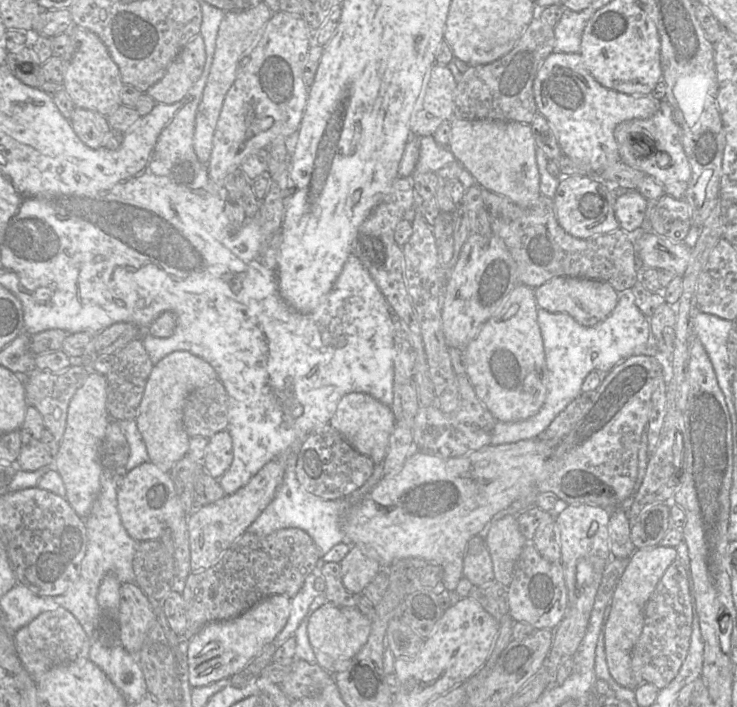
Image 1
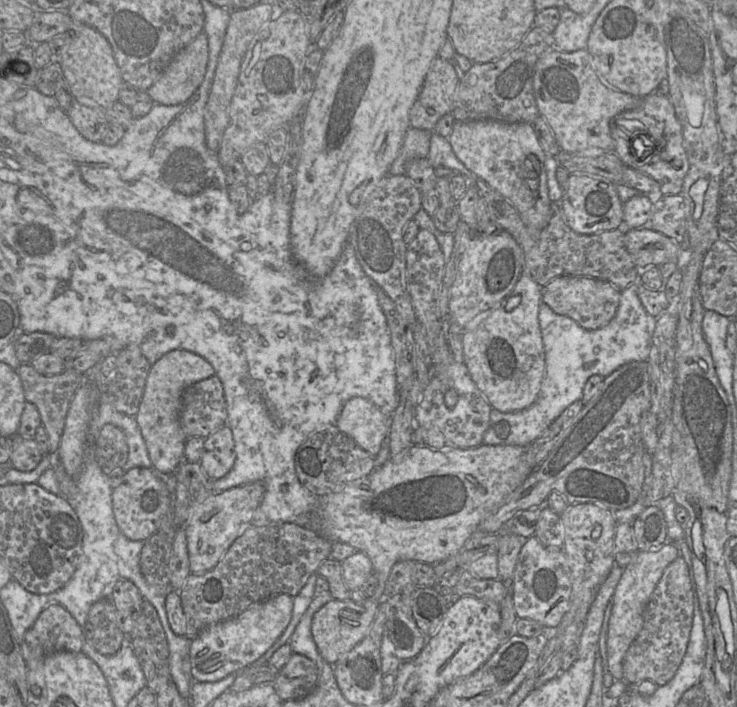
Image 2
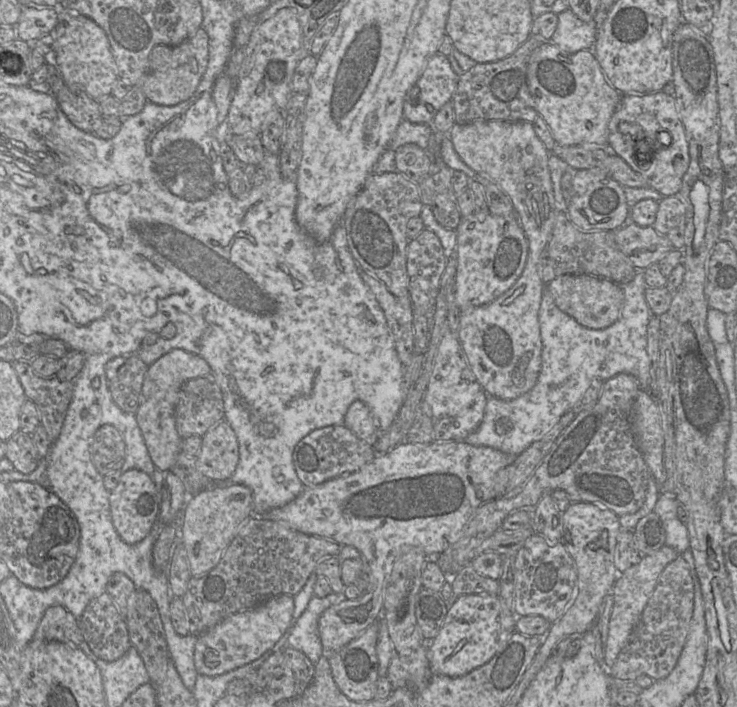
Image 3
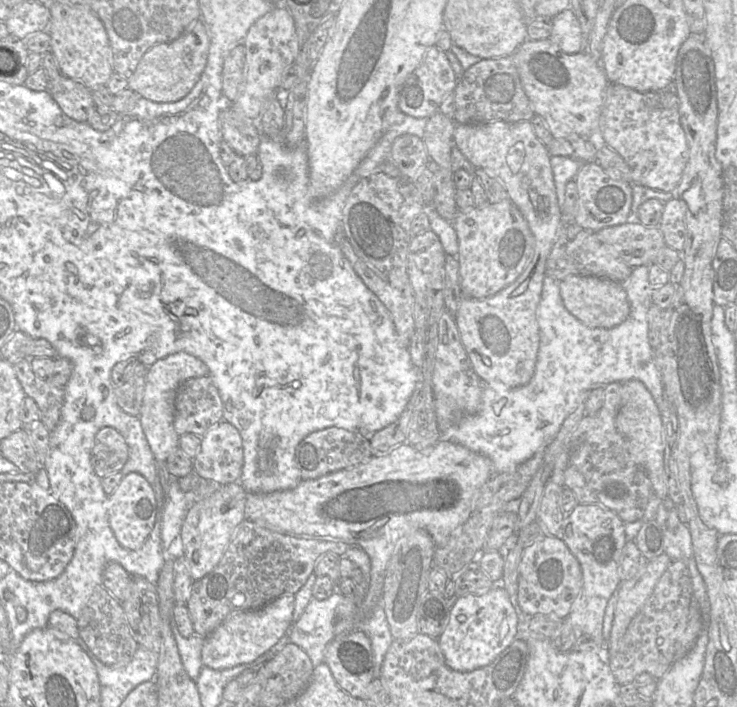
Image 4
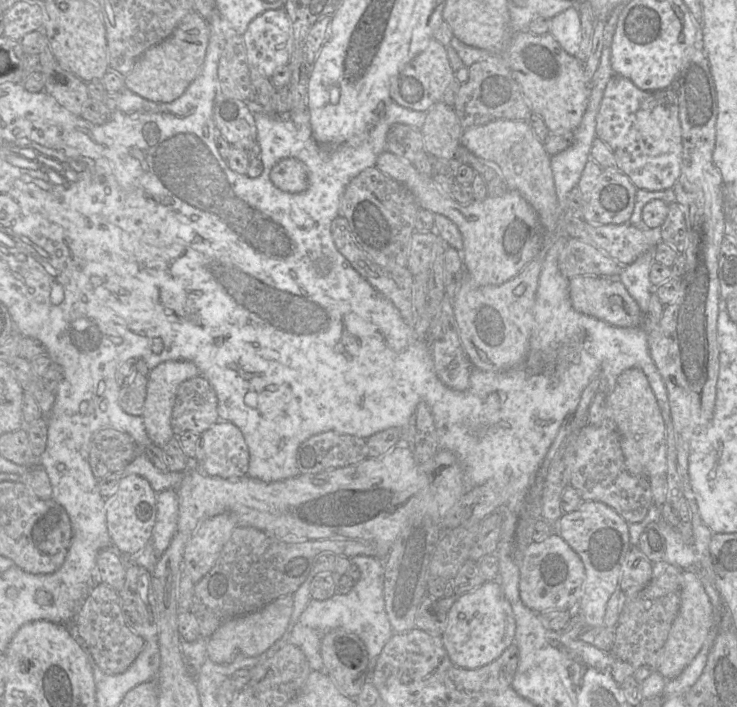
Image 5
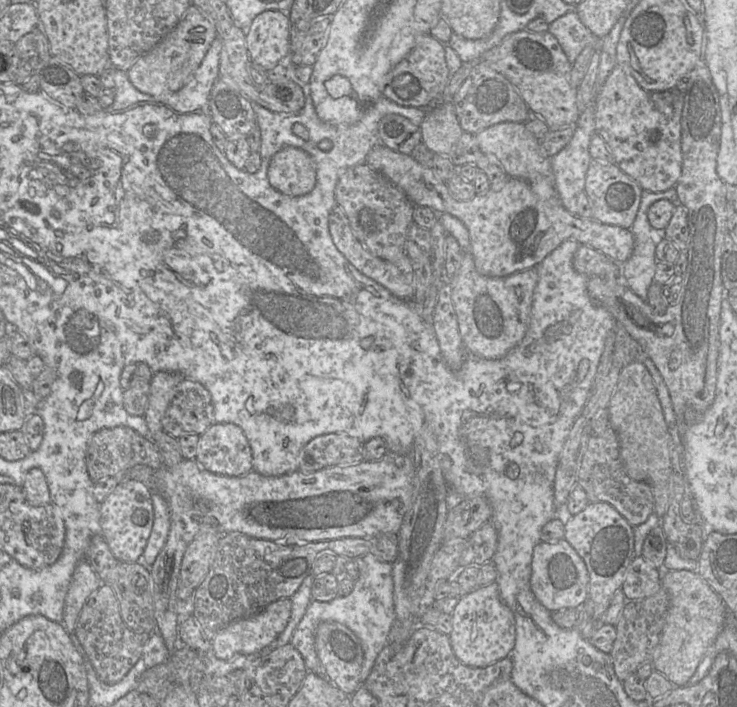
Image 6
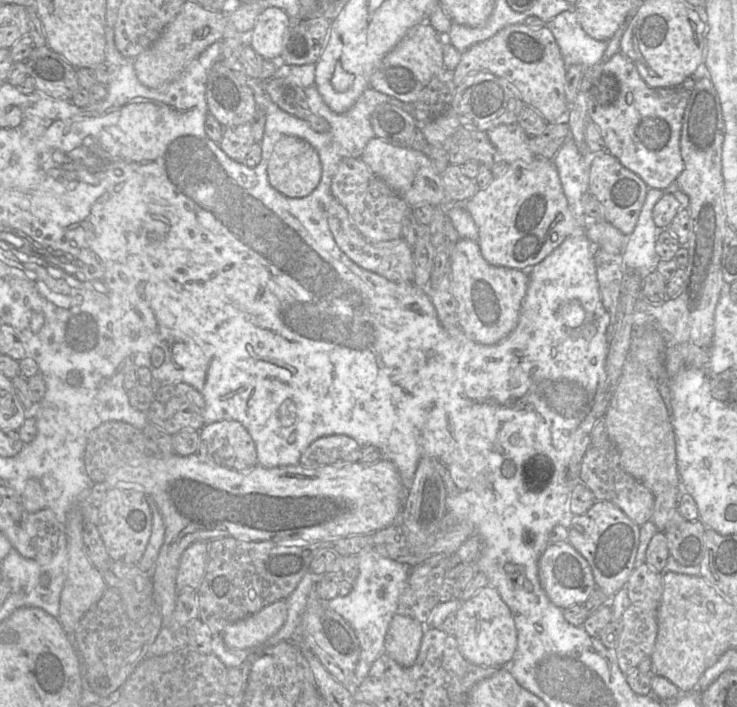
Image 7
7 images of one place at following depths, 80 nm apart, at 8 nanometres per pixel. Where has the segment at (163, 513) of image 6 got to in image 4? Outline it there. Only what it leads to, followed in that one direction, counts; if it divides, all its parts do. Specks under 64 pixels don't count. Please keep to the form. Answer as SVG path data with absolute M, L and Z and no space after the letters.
M170 474L169 491L161 524L161 539L164 550L169 548L177 536L180 536L188 507L189 496L181 490L178 478Z

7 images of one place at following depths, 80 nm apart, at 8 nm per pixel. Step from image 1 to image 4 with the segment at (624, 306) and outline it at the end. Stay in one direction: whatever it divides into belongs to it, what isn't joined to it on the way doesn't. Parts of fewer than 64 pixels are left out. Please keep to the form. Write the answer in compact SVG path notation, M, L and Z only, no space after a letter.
M649 265L634 267L630 276L620 282L628 296L630 313L624 322L612 328L591 328L577 320L563 304L559 281L545 275L537 309L540 347L532 379L526 385L512 389L500 382L483 384L479 411L473 415L462 416L456 424L443 431L442 436L487 456L492 462L494 473L505 473L513 472L537 451L546 448L564 420L578 407L582 397L587 397L596 387L603 388L611 382L639 380L651 393L659 411L665 411L664 384L648 337L647 314L652 304L651 293L654 288L649 283L648 272Z

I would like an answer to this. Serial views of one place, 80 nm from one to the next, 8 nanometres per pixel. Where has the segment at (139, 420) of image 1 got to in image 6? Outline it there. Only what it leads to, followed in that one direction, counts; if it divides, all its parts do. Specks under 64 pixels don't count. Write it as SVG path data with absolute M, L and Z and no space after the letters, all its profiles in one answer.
M174 372L154 373L149 388L147 408L143 415L150 435L164 432L163 418L184 377Z

